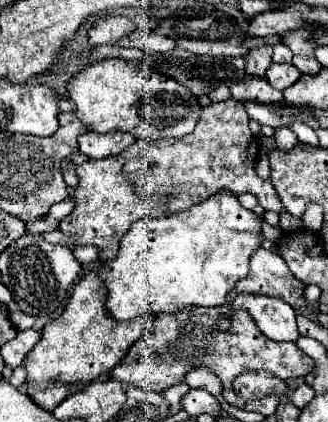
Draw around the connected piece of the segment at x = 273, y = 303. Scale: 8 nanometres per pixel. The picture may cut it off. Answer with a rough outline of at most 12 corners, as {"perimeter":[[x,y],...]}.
{"perimeter":[[240,292],[246,310],[264,336],[296,342],[296,314],[280,298]]}

